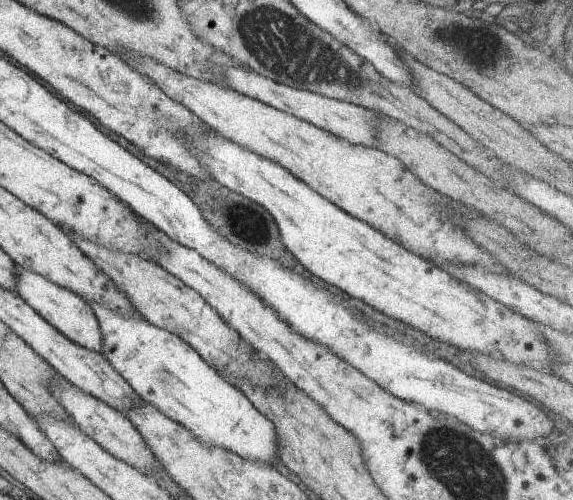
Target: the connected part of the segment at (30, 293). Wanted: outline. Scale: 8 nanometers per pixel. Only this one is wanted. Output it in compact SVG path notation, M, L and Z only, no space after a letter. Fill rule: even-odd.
M16 265L16 293L22 297L44 320L47 320L58 332L61 332L82 348L98 352L102 355L102 332L98 318L95 318L92 308L87 306L85 300L67 288L58 286L46 280L40 274L34 274L22 266Z

